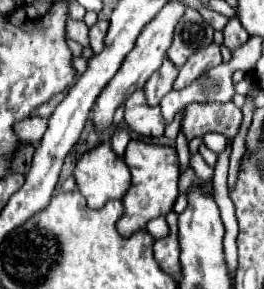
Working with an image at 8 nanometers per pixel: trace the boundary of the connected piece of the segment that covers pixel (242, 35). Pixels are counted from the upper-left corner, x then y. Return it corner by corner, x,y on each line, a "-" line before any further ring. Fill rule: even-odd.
232,18
232,20
226,24
226,28
224,28
224,46
226,46
230,52
234,52
234,50
240,48
242,44
246,44
246,40
248,40
246,30
240,26
238,18

